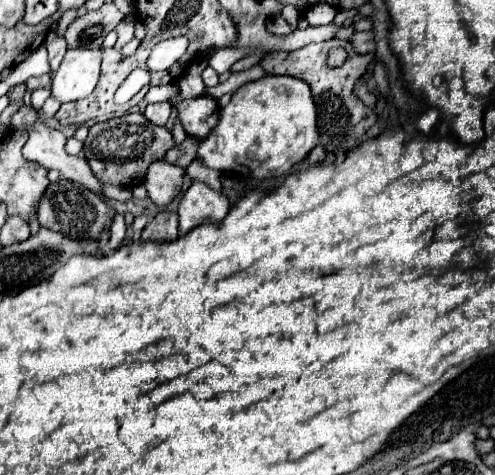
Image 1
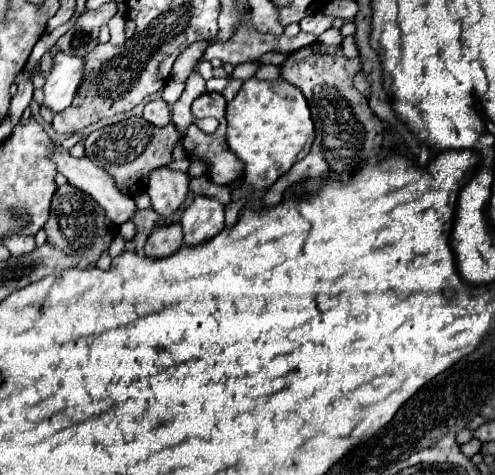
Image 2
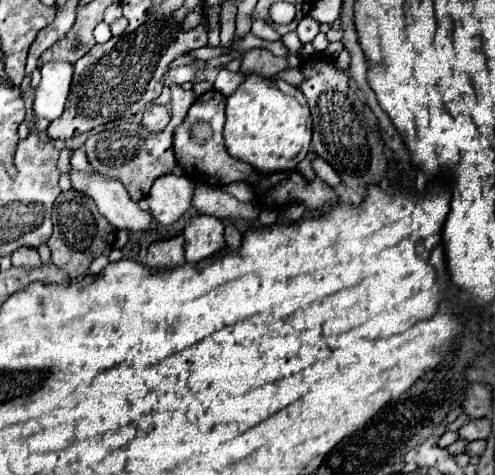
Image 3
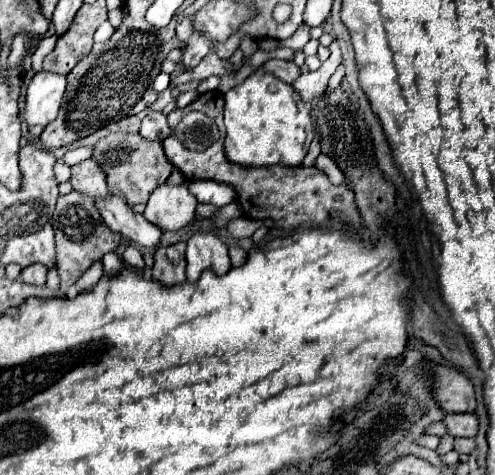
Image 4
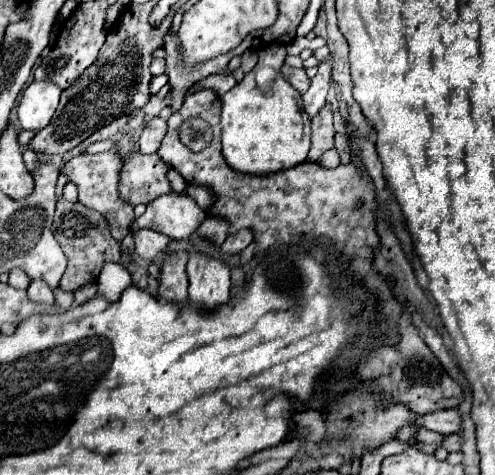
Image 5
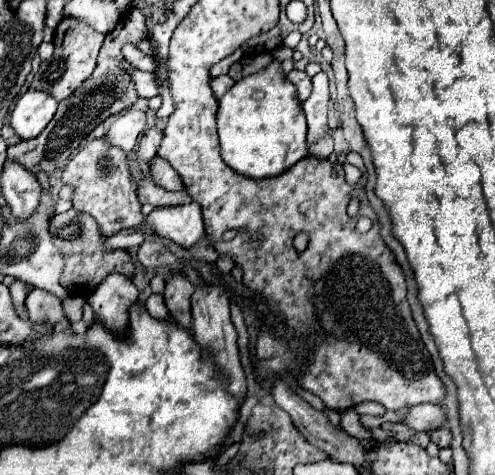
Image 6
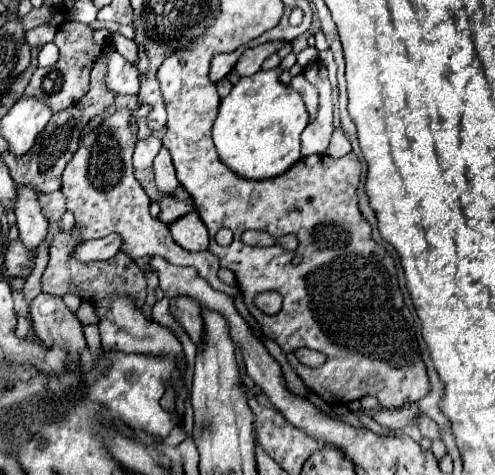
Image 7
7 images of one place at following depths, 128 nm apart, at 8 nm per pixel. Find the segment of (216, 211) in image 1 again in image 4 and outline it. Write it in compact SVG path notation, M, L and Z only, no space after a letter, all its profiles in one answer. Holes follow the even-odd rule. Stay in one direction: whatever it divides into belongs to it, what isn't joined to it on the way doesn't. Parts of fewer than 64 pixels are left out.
M196 232L186 242L186 280L196 282L202 270L212 268L216 274L230 270L230 258L226 244L214 232Z

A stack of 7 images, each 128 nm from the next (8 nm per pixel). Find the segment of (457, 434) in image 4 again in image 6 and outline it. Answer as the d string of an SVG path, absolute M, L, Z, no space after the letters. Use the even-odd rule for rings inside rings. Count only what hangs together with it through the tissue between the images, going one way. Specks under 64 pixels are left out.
M418 404L416 408L410 408L406 414L406 424L416 432L430 432L436 428L442 428L446 424L446 414L436 404Z

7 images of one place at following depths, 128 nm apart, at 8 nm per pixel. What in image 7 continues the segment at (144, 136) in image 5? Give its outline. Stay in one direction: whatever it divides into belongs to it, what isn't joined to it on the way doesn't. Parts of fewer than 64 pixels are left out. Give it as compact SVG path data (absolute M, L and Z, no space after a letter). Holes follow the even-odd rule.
M148 136L146 140L138 140L136 142L136 150L134 150L134 168L142 170L142 168L150 168L158 150L162 148L162 142L154 136Z

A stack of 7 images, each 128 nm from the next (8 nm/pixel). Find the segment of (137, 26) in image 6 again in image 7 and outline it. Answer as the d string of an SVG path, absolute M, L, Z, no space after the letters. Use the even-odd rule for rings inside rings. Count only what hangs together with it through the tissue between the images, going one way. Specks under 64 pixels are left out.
M110 42L110 44L106 44L106 48L104 48L104 54L98 58L98 62L94 64L94 70L92 70L92 74L90 74L90 90L88 90L88 94L86 96L82 96L76 104L72 104L70 108L66 108L66 110L60 110L60 112L56 112L54 116L52 116L52 120L48 122L48 126L42 130L42 134L40 134L40 140L36 138L36 144L28 150L28 154L24 154L24 156L16 156L16 154L12 154L12 152L2 152L2 160L6 162L6 166L8 166L8 170L10 170L10 176L12 176L12 180L20 186L20 184L30 184L30 186L34 186L38 192L54 192L54 190L58 190L60 188L60 176L62 176L62 172L64 172L64 168L66 168L66 164L68 164L68 160L74 156L74 152L78 150L78 138L82 136L82 130L86 128L86 124L94 118L94 116L98 116L98 114L102 114L102 112L106 112L112 104L114 104L114 98L116 98L116 92L114 90L110 90L108 86L106 86L106 72L108 72L108 68L106 68L106 62L108 62L108 58L106 58L106 54L110 54L114 50L114 44Z

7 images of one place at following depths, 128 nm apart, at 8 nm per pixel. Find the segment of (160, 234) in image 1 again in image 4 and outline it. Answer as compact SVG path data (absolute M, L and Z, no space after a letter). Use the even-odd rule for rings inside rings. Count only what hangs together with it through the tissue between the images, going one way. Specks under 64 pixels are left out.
M178 242L166 248L156 248L154 252L154 266L152 266L152 278L166 284L182 284L186 280L186 258L184 258L186 244Z

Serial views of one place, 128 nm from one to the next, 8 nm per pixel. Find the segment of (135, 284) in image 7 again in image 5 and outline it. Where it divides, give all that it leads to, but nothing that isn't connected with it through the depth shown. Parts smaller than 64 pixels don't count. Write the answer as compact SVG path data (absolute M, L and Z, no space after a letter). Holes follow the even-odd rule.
M66 198L58 200L54 224L52 224L52 234L68 258L68 268L60 280L60 288L66 292L74 292L80 286L94 282L98 278L104 262L118 262L120 260L120 242L112 238L104 216L96 210L86 208L80 202L68 202Z

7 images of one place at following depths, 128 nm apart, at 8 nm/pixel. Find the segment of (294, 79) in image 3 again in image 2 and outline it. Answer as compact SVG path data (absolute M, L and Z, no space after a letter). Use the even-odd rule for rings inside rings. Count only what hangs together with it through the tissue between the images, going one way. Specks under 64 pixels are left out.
M260 66L254 74L254 78L258 78L258 80L276 80L278 76L280 76L278 66Z

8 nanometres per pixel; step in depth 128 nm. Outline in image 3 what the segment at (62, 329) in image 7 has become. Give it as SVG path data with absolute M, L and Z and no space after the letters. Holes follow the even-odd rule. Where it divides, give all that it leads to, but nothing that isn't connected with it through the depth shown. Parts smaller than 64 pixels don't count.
M18 248L16 252L12 252L12 264L14 266L40 264L40 256L38 256L36 248Z

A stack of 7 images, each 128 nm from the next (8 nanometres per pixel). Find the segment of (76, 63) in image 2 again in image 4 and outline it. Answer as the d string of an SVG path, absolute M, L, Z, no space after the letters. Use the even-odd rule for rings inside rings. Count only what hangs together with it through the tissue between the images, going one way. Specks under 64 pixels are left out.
M46 70L34 74L26 90L24 118L28 126L50 124L58 116L64 90L66 90L66 76Z

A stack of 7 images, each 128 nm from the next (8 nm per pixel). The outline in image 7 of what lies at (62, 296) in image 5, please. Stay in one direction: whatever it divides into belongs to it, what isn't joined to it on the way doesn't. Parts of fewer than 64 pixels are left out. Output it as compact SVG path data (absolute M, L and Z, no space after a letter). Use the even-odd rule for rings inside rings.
M82 302L82 304L80 304L80 308L78 308L78 312L76 312L76 318L78 318L82 324L98 323L98 316L96 312L94 312L93 304L90 304L90 302Z

